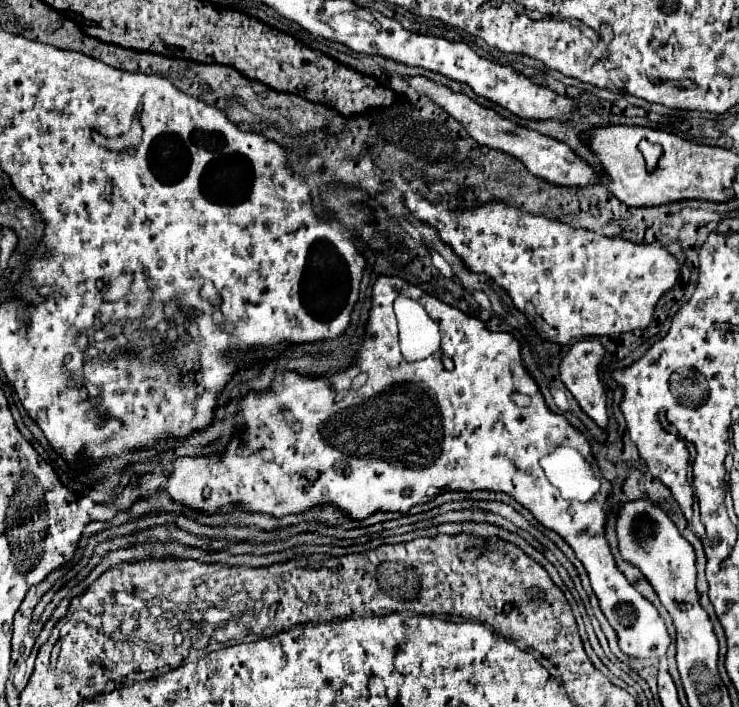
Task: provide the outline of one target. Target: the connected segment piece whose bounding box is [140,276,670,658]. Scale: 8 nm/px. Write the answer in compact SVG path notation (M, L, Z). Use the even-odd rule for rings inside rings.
M380 276L374 286L372 286L372 308L370 308L370 314L368 314L368 322L366 322L366 334L364 334L364 340L360 344L360 350L356 352L352 364L340 372L334 372L334 374L320 374L320 376L302 376L294 370L276 370L274 372L274 378L272 378L272 386L266 390L266 392L256 392L256 390L250 390L246 396L240 398L238 402L240 410L236 414L236 418L242 416L244 420L244 428L242 428L242 434L234 434L232 440L228 442L226 450L222 454L212 454L212 456L186 456L186 458L176 458L172 462L172 468L170 472L148 472L144 476L140 476L140 484L144 488L144 496L146 494L152 494L158 486L162 486L170 498L182 502L184 506L190 506L190 508L196 508L196 510L204 510L204 512L228 512L232 504L242 504L246 510L252 510L252 512L266 512L266 514L272 514L276 518L282 518L286 514L298 514L298 512L304 512L306 508L310 506L316 506L316 504L336 504L338 508L346 510L348 514L352 514L354 520L362 520L370 514L374 514L376 510L384 510L384 512L408 512L414 504L424 504L424 502L430 502L436 494L440 492L446 492L446 490L464 490L464 492L472 492L472 490L496 490L496 492L506 492L510 496L514 496L524 508L528 508L532 512L532 516L546 528L554 530L576 554L576 558L584 564L588 576L590 576L590 584L592 584L592 590L600 602L600 610L604 612L606 620L610 622L610 626L614 628L618 640L620 640L620 650L632 658L664 658L666 650L668 650L668 644L670 644L670 636L666 632L666 626L656 610L654 604L650 604L640 592L634 590L634 586L624 578L624 574L616 568L614 564L614 558L612 558L612 552L608 548L608 542L604 538L604 522L606 522L606 514L610 510L610 502L608 502L608 492L612 490L612 484L604 478L602 480L602 486L598 490L598 494L594 494L592 500L588 502L576 502L576 500L564 500L560 496L560 490L556 486L550 484L550 480L546 478L544 470L540 468L538 460L540 456L548 454L554 446L570 446L570 448L576 448L582 452L582 456L592 456L592 450L590 450L590 444L588 440L584 438L584 434L580 430L576 430L564 416L558 416L554 414L546 402L544 402L544 396L542 392L538 390L538 384L534 382L534 378L530 376L530 372L526 370L524 362L522 362L522 348L520 348L520 342L508 334L508 332L490 332L478 318L472 318L472 316L466 316L464 312L440 302L438 298L434 296L428 296L426 292L422 292L420 288L404 282L402 278L398 276ZM398 296L408 296L412 300L418 300L428 316L432 320L436 320L440 324L440 332L442 332L442 346L440 346L440 354L432 356L432 358L426 358L422 362L406 362L400 354L400 348L396 344L396 318L394 318L394 310L392 310L392 302L398 298ZM444 358L450 358L454 362L454 368L452 370L446 370L444 368ZM512 392L520 392L524 396L530 398L530 404L528 406L518 406L514 400L512 400Z

